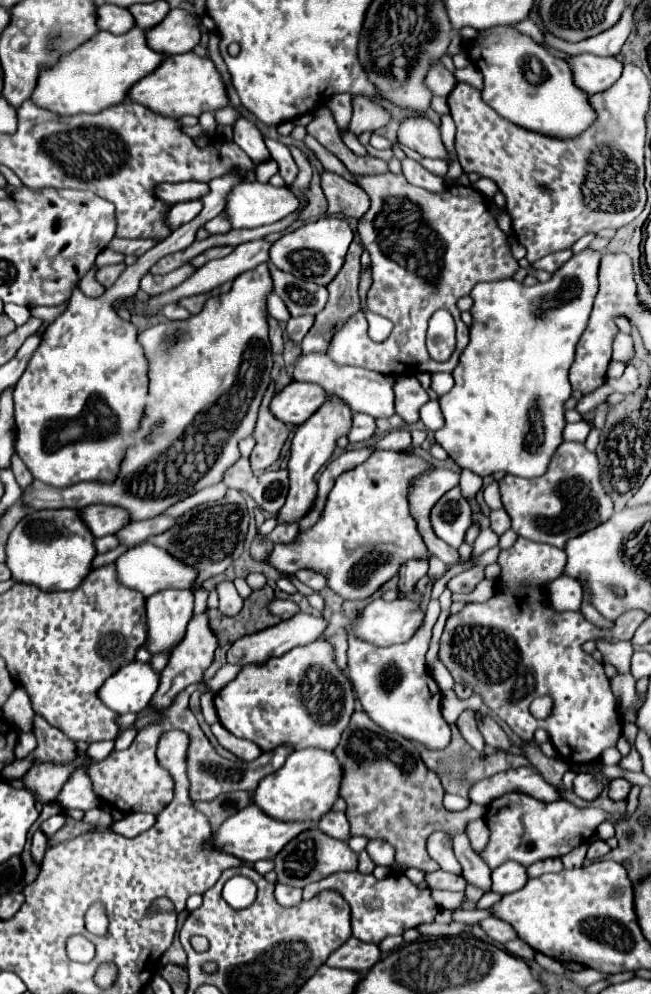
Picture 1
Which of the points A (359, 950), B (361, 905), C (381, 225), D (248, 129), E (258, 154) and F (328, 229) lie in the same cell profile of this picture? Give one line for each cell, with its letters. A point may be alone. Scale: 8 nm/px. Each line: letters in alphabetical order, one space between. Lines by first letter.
A
B
C
D E
F

